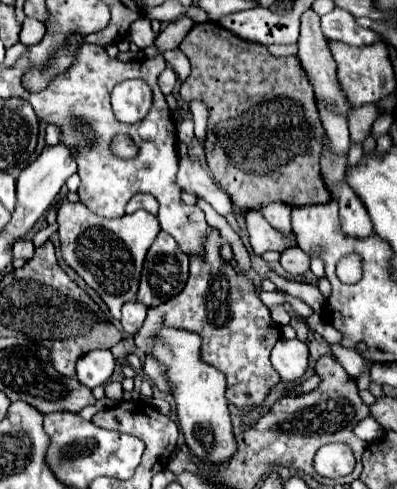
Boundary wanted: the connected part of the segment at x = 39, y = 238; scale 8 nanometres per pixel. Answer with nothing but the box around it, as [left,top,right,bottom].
[33,222,58,246]

